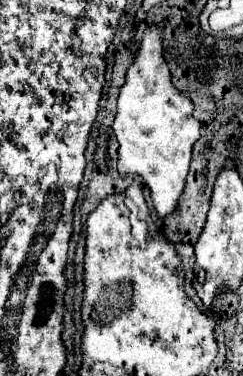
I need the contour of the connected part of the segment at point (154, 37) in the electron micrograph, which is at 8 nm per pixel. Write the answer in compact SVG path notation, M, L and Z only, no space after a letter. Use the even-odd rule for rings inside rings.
M162 23L146 27L136 57L128 67L126 83L120 87L118 113L112 129L120 143L120 173L138 173L152 191L152 201L158 215L166 217L176 209L178 197L182 195L192 145L200 135L200 121L192 117L192 99L172 85L172 73L162 55L162 37Z

